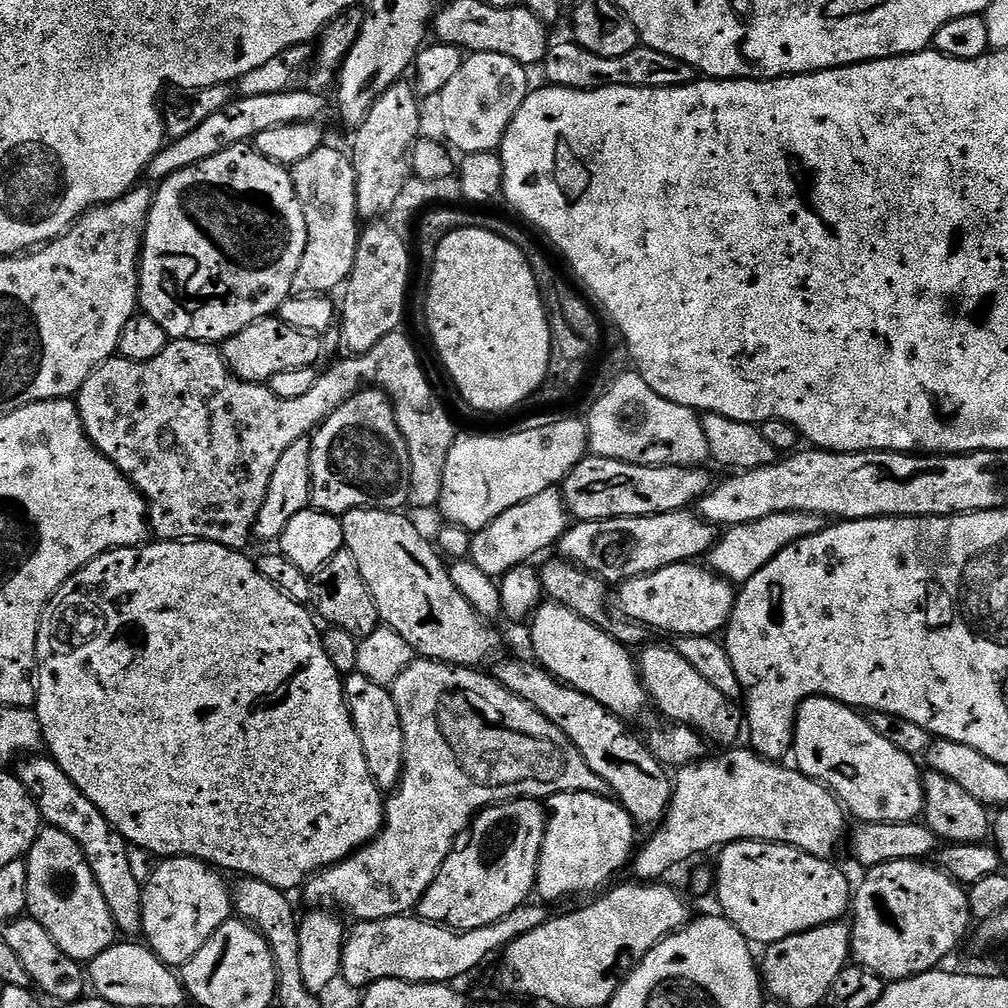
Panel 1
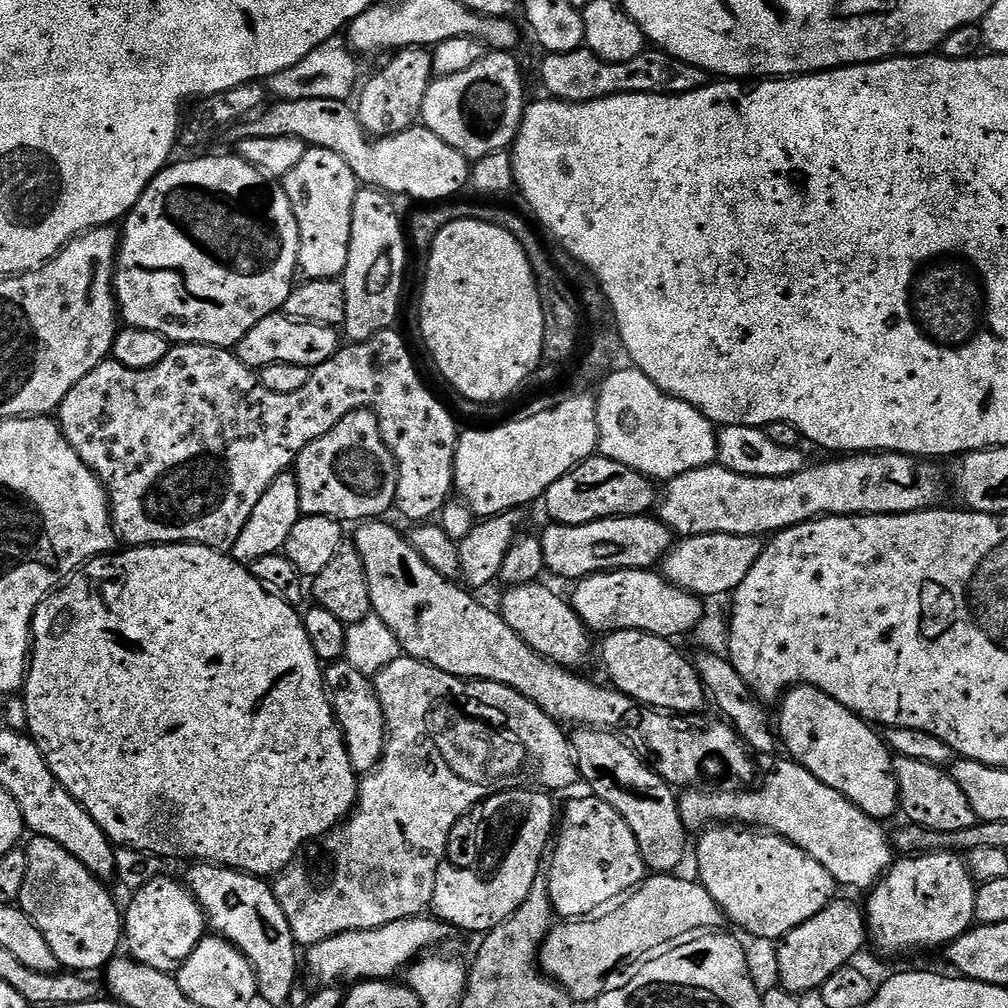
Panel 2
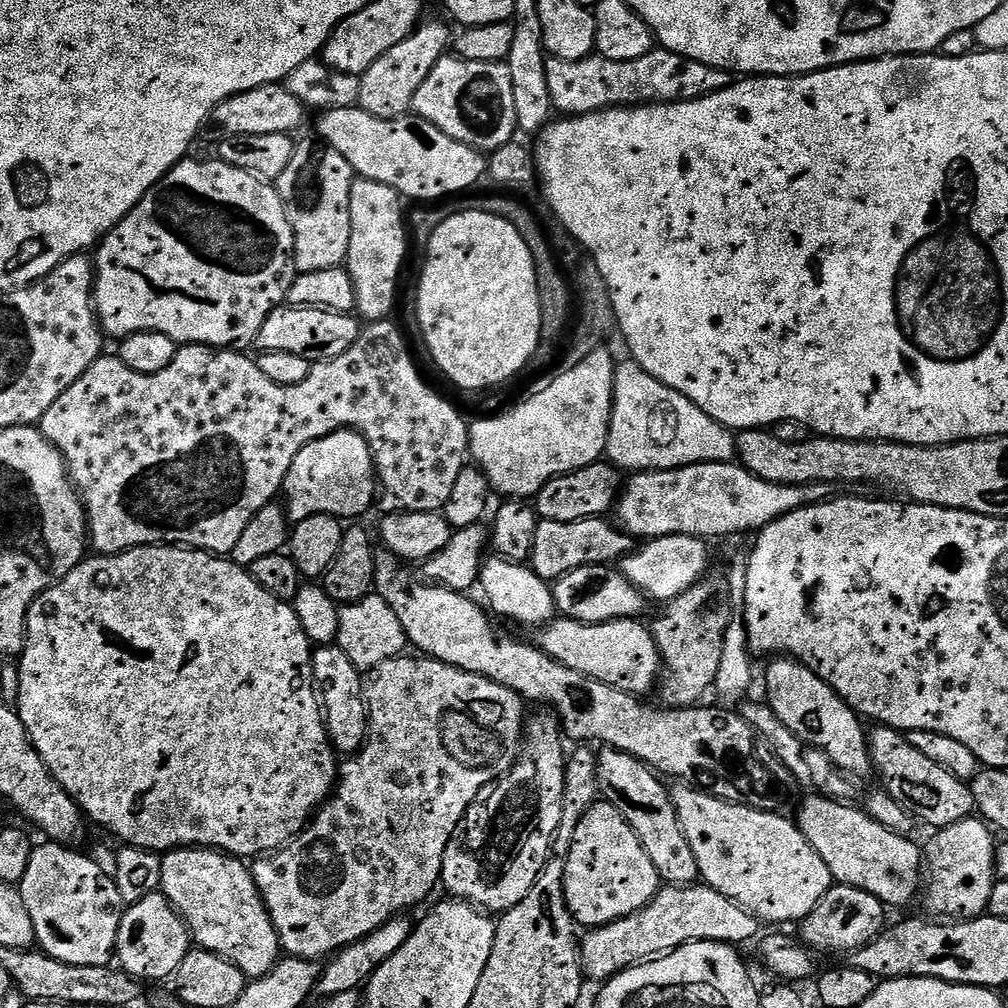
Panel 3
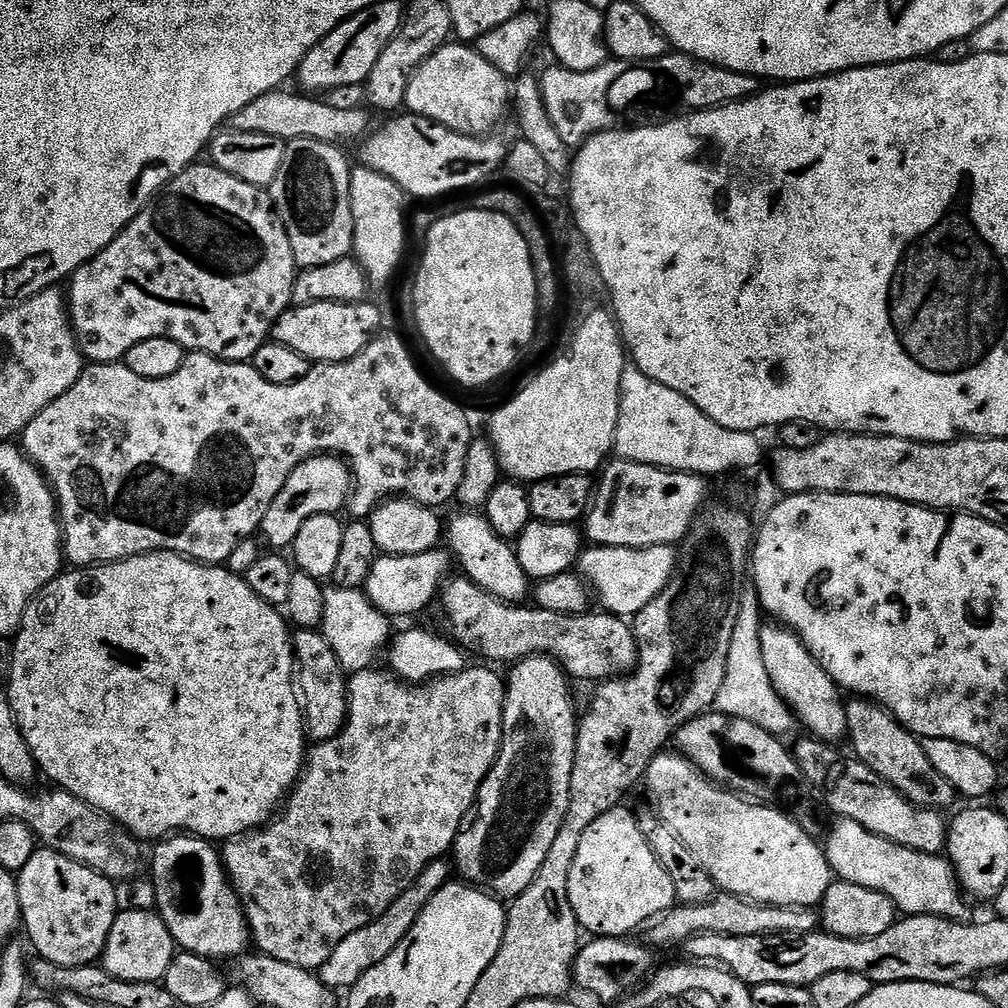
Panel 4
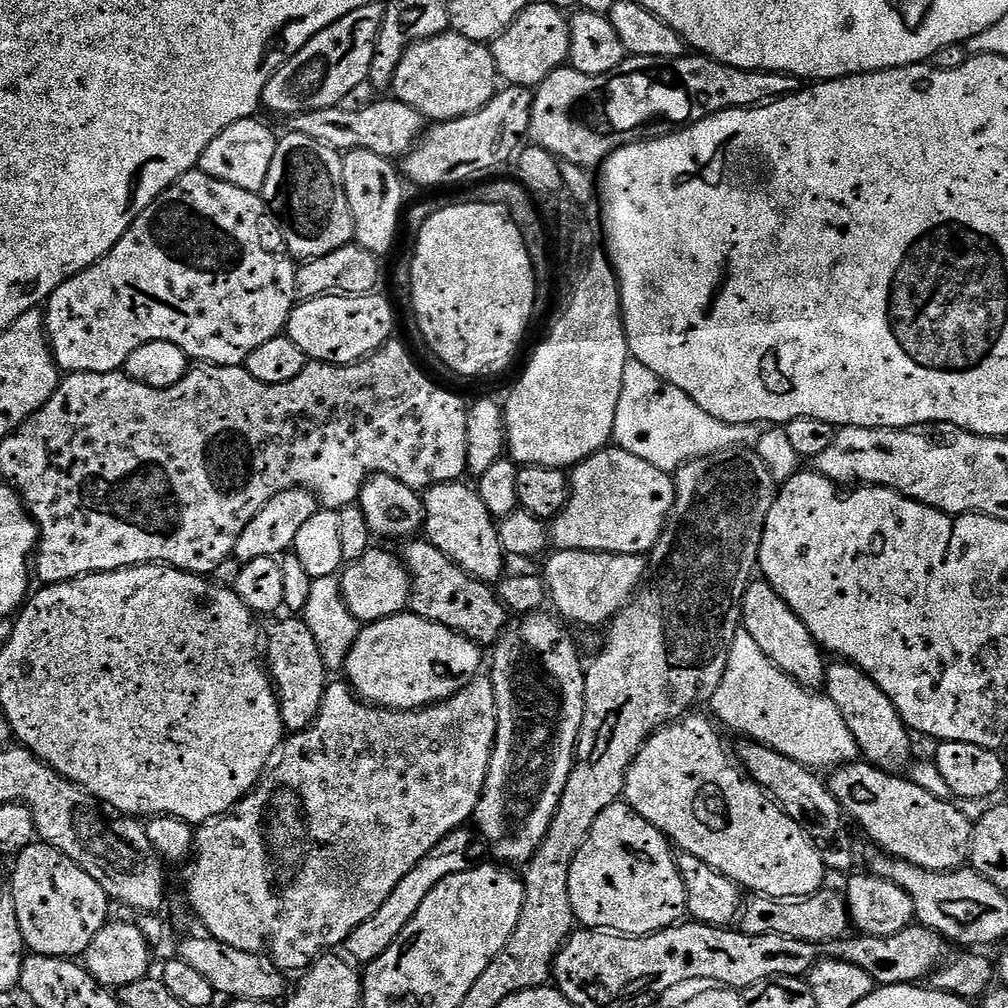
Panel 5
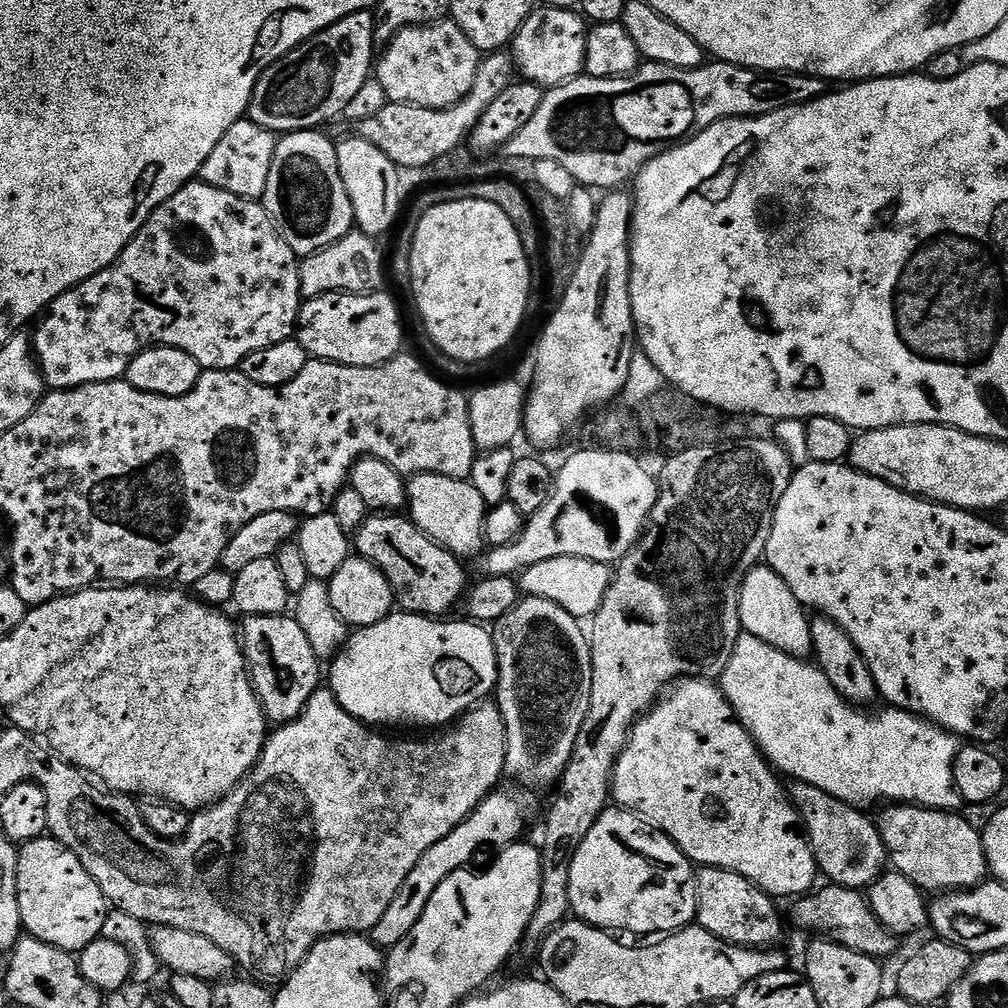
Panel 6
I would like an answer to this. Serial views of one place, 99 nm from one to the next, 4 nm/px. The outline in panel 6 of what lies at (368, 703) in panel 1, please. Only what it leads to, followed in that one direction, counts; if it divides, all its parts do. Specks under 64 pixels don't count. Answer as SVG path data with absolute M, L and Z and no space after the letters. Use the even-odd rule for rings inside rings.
M281 614L278 616L244 616L238 628L238 635L242 641L244 661L248 664L248 680L260 705L264 707L264 714L273 725L289 724L294 718L302 714L306 702L321 687L322 660L315 656L314 649L306 638L306 633L297 622L295 615Z

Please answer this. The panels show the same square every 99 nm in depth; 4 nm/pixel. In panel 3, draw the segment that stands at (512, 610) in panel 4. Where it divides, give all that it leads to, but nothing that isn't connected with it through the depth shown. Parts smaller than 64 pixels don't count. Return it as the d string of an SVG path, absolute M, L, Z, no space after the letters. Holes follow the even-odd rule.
M563 618L553 619L543 625L534 637L534 643L550 658L562 662L562 666L570 666L570 670L578 670L578 674L586 674L598 682L606 682L606 686L614 686L618 690L626 690L633 694L645 694L657 687L662 675L662 661L656 639L652 637L652 629L640 618L631 620L611 620L601 624L583 624L577 620Z

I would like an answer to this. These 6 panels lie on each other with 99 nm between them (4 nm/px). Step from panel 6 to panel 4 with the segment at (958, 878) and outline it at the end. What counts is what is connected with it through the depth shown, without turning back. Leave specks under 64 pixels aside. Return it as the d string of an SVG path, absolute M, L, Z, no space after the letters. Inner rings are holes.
M807 739L798 741L796 748L794 744L794 755L804 775L805 784L818 797L819 803L823 807L825 804L833 812L833 817L858 822L858 826L866 826L866 830L870 830L898 846L906 846L915 852L925 852L934 856L945 851L948 842L949 821L943 820L940 817L943 815L937 809L919 808L917 804L911 804L901 792L894 790L894 786L890 786L885 780L878 778L878 774L874 774L874 770L870 770L870 766L866 766L861 760L857 760L851 755L843 756L836 749L839 747L823 740Z

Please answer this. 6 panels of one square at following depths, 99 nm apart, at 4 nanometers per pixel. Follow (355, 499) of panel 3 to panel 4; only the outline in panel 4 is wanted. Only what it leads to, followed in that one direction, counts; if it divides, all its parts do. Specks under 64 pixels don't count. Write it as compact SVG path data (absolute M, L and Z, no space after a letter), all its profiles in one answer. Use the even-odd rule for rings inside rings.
M321 454L311 456L306 462L302 462L286 478L286 486L278 490L278 498L266 510L266 518L262 518L260 532L268 539L269 549L291 549L294 538L298 538L298 530L302 530L302 522L306 518L314 518L318 514L327 516L339 513L347 505L348 497L352 490L352 473L348 465L339 456Z

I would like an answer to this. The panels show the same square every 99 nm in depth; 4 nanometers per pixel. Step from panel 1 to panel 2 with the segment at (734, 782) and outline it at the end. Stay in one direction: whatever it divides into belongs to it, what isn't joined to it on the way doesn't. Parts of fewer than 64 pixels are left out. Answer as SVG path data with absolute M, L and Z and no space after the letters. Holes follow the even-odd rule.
M783 759L775 761L776 769L769 774L768 781L761 788L752 788L749 792L703 792L700 786L689 787L682 796L685 828L689 833L699 834L709 826L728 826L735 822L752 830L767 830L789 840L791 844L810 854L810 858L826 866L829 874L836 879L837 885L849 884L852 888L864 888L863 890L875 888L894 863L894 849L889 833L884 833L885 825L874 817L867 816L858 806L854 806L854 802L838 794L838 790L830 790L830 786L814 778L810 770L806 770L795 760Z

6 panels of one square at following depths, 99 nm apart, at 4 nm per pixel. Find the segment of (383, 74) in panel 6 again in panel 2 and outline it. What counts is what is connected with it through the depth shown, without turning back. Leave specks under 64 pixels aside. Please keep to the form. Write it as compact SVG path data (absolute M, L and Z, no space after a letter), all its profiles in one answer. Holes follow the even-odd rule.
M492 50L462 74L433 79L420 111L423 127L438 134L446 146L454 146L469 162L511 149L526 107L524 80L516 58L513 53Z

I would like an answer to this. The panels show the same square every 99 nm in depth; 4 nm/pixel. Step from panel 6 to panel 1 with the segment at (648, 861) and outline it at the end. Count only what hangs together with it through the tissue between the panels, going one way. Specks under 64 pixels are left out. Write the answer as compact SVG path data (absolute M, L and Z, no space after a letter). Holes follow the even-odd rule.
M589 792L554 794L547 797L546 815L548 825L538 858L534 889L541 901L564 900L575 892L599 893L617 879L615 876L627 864L629 867L638 844L638 828L632 815L615 799Z

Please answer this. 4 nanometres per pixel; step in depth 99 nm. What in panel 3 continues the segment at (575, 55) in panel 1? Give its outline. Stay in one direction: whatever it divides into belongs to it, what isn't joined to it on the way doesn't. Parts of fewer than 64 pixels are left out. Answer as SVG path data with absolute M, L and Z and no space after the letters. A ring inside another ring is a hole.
M659 46L653 47L652 52L642 58L634 58L634 62L614 62L599 54L581 60L549 58L546 62L546 86L550 86L553 109L565 117L585 116L591 112L603 112L606 108L697 100L709 92L726 90L733 83L733 73L708 68L702 62Z

